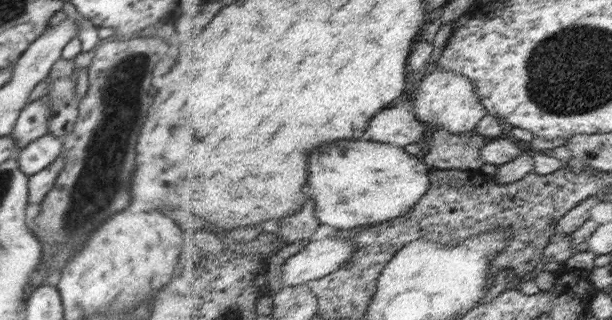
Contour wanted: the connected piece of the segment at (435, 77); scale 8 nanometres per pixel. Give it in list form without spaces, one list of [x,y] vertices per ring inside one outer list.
[[[434,66],[423,75],[423,83],[417,91],[416,112],[429,127],[446,128],[454,133],[474,131],[489,114],[472,78],[439,66]]]

